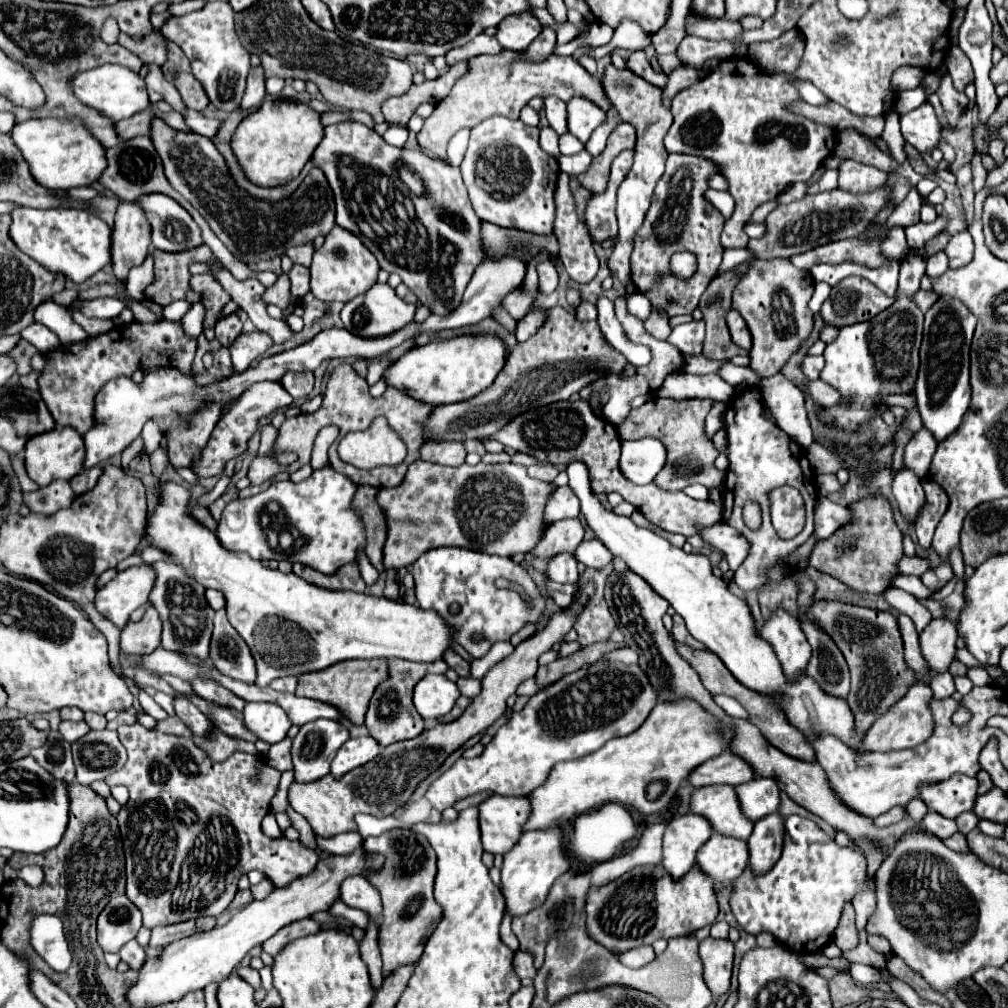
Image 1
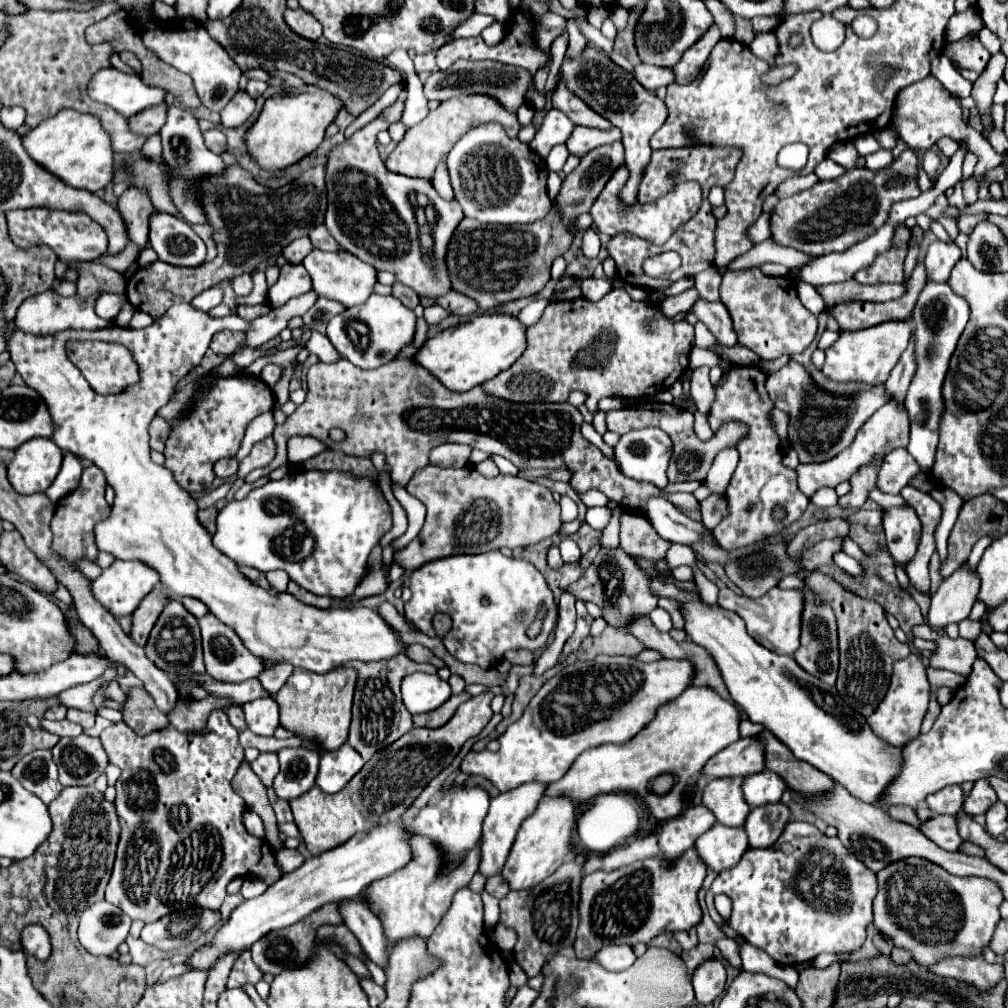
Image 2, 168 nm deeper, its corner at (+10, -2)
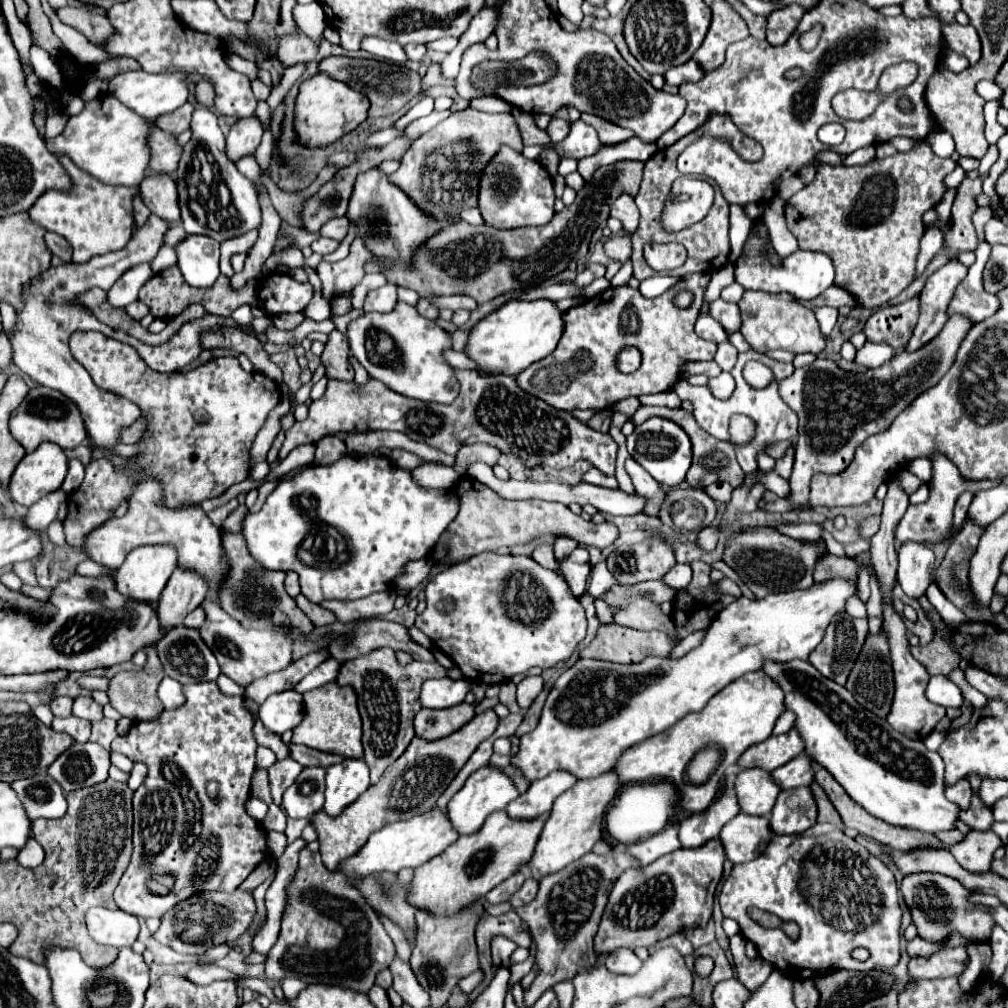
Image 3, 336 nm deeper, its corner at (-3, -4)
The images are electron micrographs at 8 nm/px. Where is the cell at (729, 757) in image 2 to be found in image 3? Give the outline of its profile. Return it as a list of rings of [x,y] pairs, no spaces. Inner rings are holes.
[[[791,728],[789,732],[781,734],[781,736],[769,736],[765,742],[761,744],[753,744],[751,748],[747,748],[739,760],[737,766],[739,768],[761,768],[767,772],[773,772],[775,768],[787,764],[789,760],[793,760],[795,756],[799,756],[803,752],[803,742],[801,736],[797,734],[795,728]]]

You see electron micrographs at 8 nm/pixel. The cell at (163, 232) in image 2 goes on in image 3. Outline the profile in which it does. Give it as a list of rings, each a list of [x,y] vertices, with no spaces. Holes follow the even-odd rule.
[[[191,234],[175,246],[177,266],[191,286],[211,286],[219,272],[219,242],[209,236]]]

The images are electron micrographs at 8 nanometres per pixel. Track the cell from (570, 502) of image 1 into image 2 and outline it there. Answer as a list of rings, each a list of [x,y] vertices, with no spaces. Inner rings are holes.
[[[562,496],[560,506],[562,506],[562,520],[564,520],[564,522],[572,522],[572,520],[576,520],[576,516],[578,516],[578,508],[576,508],[576,502],[574,502],[574,500],[570,500],[568,496]]]

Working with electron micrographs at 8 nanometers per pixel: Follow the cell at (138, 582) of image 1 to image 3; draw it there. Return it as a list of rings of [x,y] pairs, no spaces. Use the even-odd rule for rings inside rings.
[[[139,546],[131,550],[121,564],[119,570],[115,570],[115,588],[119,594],[139,600],[139,602],[157,602],[161,596],[161,590],[165,588],[169,576],[177,568],[177,554],[173,546]]]

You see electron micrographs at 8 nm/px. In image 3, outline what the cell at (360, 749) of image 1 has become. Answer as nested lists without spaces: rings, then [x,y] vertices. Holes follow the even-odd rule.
[[[345,758],[327,768],[327,790],[323,810],[337,816],[369,788],[369,766],[363,758]]]

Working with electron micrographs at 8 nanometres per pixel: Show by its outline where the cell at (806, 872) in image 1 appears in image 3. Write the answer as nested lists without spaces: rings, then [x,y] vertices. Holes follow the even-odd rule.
[[[821,824],[809,828],[805,834],[791,834],[789,838],[777,838],[769,842],[765,852],[747,864],[737,864],[731,870],[731,876],[723,884],[719,894],[721,912],[725,918],[733,918],[741,926],[741,934],[757,946],[759,956],[769,962],[773,968],[781,970],[793,980],[799,978],[817,978],[831,970],[873,970],[873,968],[893,968],[899,962],[899,922],[901,906],[899,892],[893,872],[861,844],[847,838],[833,824]],[[757,906],[765,912],[779,916],[783,922],[797,922],[801,928],[799,938],[791,940],[781,928],[767,930],[755,924],[747,916],[747,908]],[[855,948],[867,948],[871,952],[869,960],[861,962],[851,956]]]

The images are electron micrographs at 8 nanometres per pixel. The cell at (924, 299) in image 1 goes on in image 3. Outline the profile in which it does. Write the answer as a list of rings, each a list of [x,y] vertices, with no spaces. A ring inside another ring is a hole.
[[[831,286],[829,290],[825,290],[825,294],[819,294],[817,298],[813,298],[813,302],[803,302],[805,306],[833,306],[833,308],[841,308],[841,306],[849,306],[849,308],[857,308],[859,302],[857,298],[853,298],[853,294],[849,290],[843,290],[841,286]]]

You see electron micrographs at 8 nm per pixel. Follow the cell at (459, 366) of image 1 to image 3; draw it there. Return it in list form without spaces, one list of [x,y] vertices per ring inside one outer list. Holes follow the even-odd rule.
[[[513,300],[497,312],[479,320],[467,338],[465,354],[477,364],[483,374],[517,376],[533,362],[551,354],[561,338],[561,314],[551,300]]]

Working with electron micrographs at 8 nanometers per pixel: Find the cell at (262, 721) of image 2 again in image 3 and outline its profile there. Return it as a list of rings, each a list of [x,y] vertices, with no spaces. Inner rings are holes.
[[[285,690],[269,696],[261,708],[259,718],[267,730],[275,734],[283,734],[293,730],[303,720],[303,698],[293,690]]]

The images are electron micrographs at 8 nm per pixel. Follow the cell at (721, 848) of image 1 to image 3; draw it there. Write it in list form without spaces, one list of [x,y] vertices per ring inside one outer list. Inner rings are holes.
[[[737,814],[719,834],[725,856],[733,864],[743,864],[761,856],[769,840],[769,820],[749,818],[747,814]]]

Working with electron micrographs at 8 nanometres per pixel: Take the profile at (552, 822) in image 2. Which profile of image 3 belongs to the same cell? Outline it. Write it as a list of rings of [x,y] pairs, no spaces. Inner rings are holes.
[[[605,772],[591,780],[577,780],[575,786],[571,786],[567,792],[563,792],[553,802],[549,818],[539,834],[535,852],[533,852],[531,860],[527,862],[527,868],[531,870],[531,876],[535,880],[555,874],[557,870],[561,870],[567,864],[575,862],[577,858],[585,856],[593,848],[593,844],[601,838],[601,830],[603,830],[601,822],[603,822],[605,810],[609,808],[609,804],[619,788],[621,786],[617,782],[617,776],[613,772]]]

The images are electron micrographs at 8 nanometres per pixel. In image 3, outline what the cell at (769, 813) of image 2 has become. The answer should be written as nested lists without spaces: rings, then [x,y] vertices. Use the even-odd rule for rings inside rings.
[[[807,786],[783,790],[771,810],[771,832],[777,836],[801,834],[817,820],[817,806]]]

